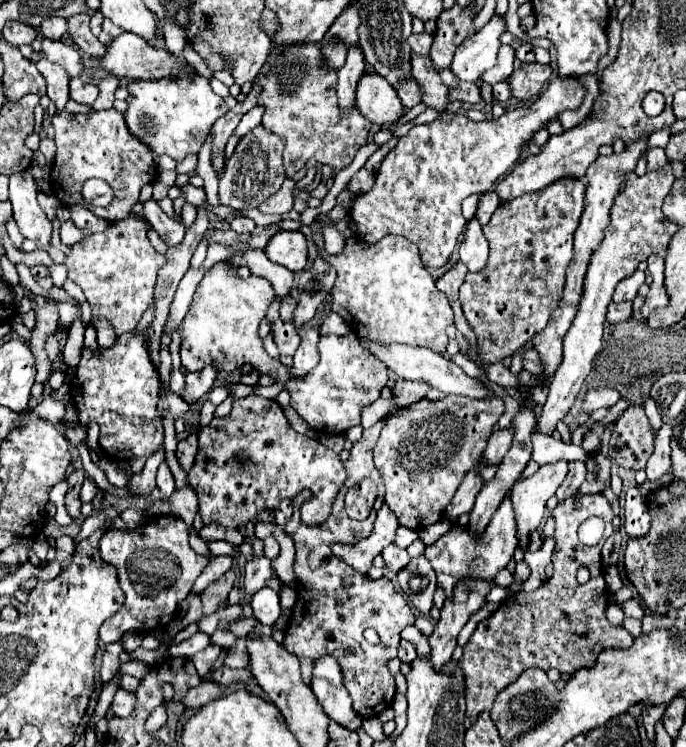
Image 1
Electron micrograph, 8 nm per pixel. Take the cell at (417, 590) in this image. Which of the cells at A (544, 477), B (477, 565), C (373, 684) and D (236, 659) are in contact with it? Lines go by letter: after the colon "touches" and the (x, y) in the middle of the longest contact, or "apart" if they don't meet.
A: apart
B: touches (431, 568)
C: touches (406, 598)
D: apart

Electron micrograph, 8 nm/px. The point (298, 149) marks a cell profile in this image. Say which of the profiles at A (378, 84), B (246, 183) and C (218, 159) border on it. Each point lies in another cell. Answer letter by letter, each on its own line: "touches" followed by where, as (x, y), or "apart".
A: touches (363, 115)
B: touches (283, 147)
C: touches (259, 92)

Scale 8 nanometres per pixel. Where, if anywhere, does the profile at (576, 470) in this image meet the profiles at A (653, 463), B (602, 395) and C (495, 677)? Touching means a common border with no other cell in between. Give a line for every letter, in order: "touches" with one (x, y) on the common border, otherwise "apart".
A: apart
B: apart
C: touches (567, 498)

